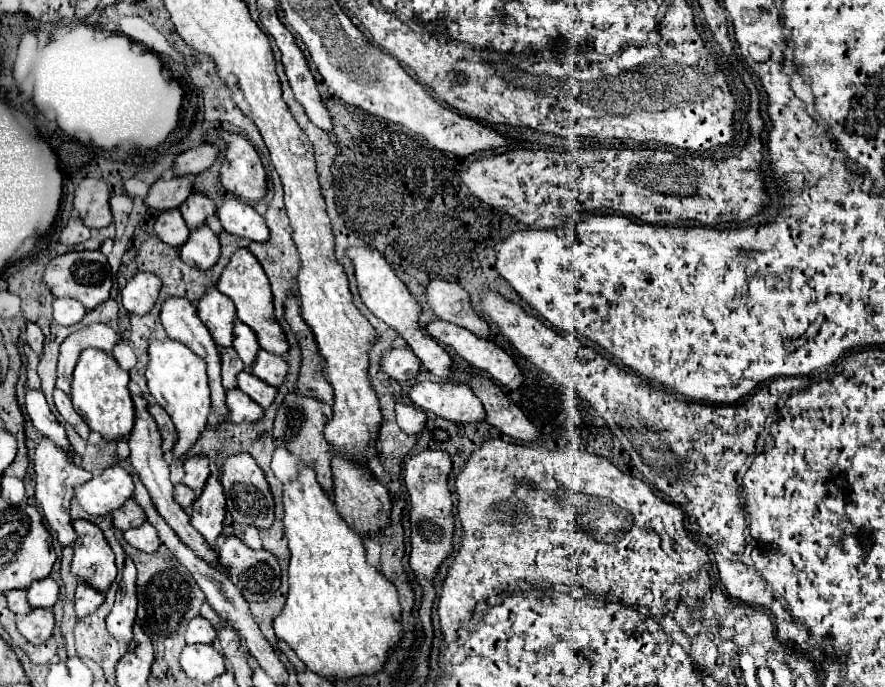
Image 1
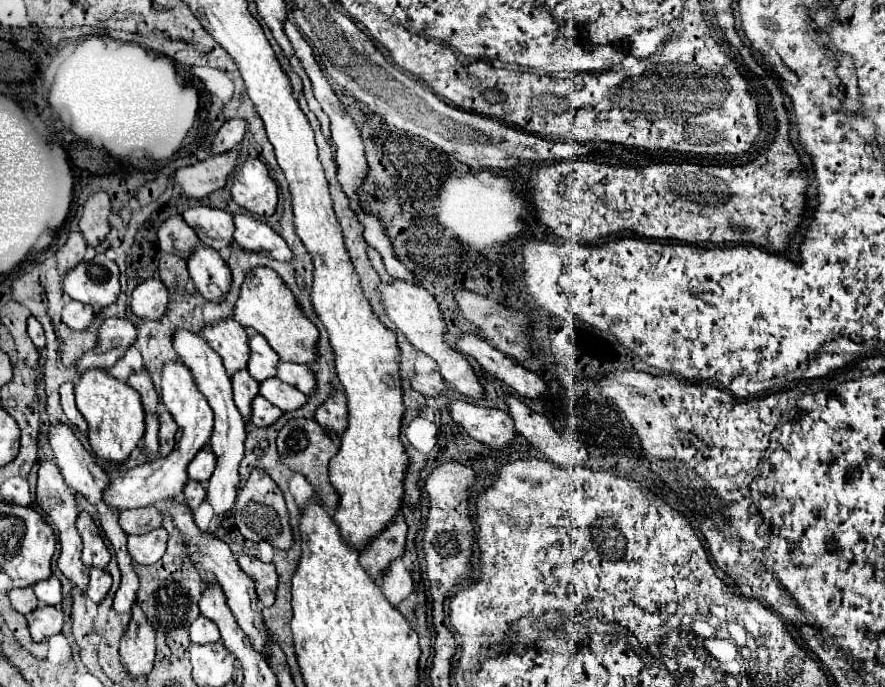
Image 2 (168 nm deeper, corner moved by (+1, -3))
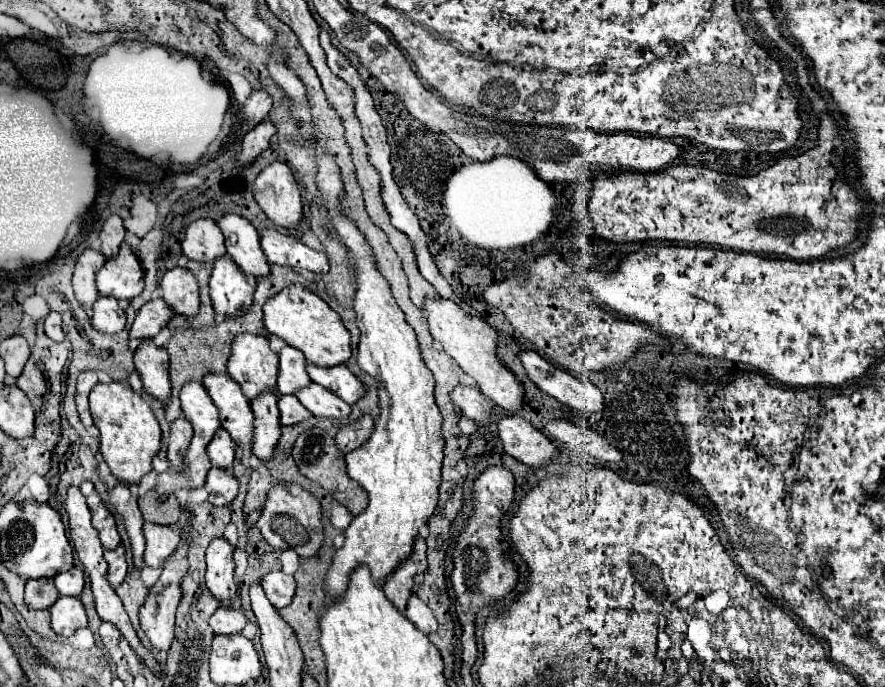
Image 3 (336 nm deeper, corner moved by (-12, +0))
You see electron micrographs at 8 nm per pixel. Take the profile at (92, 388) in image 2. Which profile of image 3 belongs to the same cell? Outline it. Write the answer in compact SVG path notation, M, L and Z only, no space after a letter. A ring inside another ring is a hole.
M112 380L92 388L90 412L100 430L100 452L110 472L126 484L138 484L140 478L152 470L150 462L160 450L160 426L146 398L140 392L134 392L128 384Z

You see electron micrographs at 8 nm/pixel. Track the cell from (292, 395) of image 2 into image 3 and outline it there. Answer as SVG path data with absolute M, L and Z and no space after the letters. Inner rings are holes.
M318 384L304 386L294 396L302 402L304 408L320 418L344 418L350 414L350 404Z

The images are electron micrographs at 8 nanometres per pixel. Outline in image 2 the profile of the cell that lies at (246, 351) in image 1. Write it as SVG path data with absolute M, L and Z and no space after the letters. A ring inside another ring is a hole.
M255 335L249 339L251 345L251 359L249 359L249 375L257 379L259 383L275 377L277 365L279 365L279 355L271 349L271 345L263 339L263 335Z

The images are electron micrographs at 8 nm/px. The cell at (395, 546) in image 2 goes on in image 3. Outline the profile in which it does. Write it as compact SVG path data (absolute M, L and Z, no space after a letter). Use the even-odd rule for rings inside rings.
M418 536L414 540L414 546L412 546L412 554L408 558L404 558L398 568L386 578L386 582L382 584L382 590L386 592L388 600L400 608L400 612L406 610L406 602L410 598L410 590L414 586L412 578L418 574L418 572L424 572L426 570L426 542L422 536Z

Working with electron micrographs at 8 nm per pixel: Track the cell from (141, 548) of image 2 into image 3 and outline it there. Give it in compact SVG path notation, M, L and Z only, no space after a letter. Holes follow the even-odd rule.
M146 522L144 538L146 538L144 562L150 568L160 568L168 560L168 556L178 548L182 540L182 524L176 522L172 526L156 526Z

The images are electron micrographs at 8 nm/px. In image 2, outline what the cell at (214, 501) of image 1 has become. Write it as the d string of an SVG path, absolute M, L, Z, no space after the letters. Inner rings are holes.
M179 329L175 331L173 337L173 347L179 355L179 359L183 361L183 365L189 367L197 389L205 395L205 399L209 401L213 413L215 413L215 427L213 427L213 435L211 435L211 447L213 453L217 457L217 465L215 471L207 483L207 501L213 505L213 511L217 515L227 513L237 497L237 487L239 487L239 463L243 459L243 443L245 443L245 421L241 417L241 413L237 411L235 403L233 403L233 391L231 391L231 379L225 373L225 367L221 365L221 357L207 345L207 341L201 335L195 335L191 331Z

